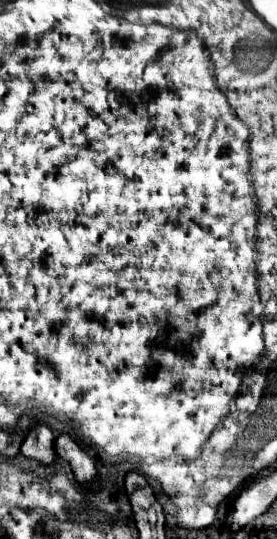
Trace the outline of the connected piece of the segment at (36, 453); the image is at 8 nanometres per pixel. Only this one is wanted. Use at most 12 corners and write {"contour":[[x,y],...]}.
{"contour":[[33,423],[21,453],[43,465],[55,461],[53,431]]}

